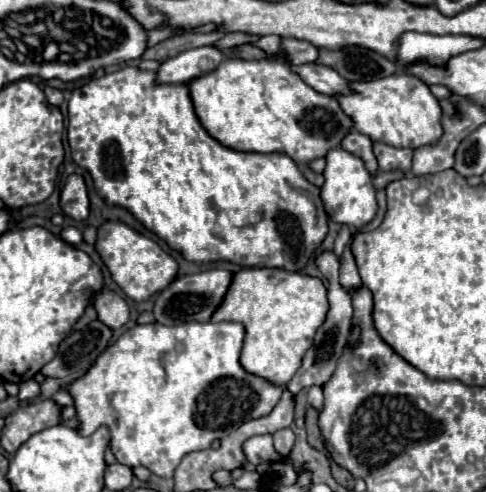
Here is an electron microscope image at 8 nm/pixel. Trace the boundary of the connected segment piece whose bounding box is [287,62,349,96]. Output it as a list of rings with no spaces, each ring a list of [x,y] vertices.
[[[287,62],[287,64],[291,66],[291,70],[293,70],[295,74],[301,76],[301,80],[303,80],[305,84],[309,84],[311,88],[315,88],[315,90],[321,92],[321,94],[331,96],[331,94],[349,92],[347,80],[341,78],[337,72],[333,72],[333,68],[327,68],[327,66],[321,66],[321,64],[315,64],[315,62],[299,64],[299,66],[295,66],[295,64],[291,64],[291,62]]]

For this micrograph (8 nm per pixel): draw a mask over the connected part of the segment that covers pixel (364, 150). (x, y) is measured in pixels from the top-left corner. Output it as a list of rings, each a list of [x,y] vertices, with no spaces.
[[[351,130],[343,140],[341,140],[341,146],[347,150],[347,152],[353,152],[355,156],[361,156],[369,168],[369,172],[377,174],[377,160],[373,156],[373,150],[371,150],[371,138],[361,134],[361,132],[355,132]]]

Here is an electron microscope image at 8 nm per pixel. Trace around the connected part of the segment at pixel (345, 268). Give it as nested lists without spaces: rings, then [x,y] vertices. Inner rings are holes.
[[[349,248],[345,250],[345,254],[343,254],[343,260],[341,260],[341,284],[349,290],[349,288],[353,288],[353,290],[359,290],[359,288],[363,288],[361,284],[361,278],[359,278],[359,274],[357,274],[357,266],[355,266],[355,260],[353,260],[353,254],[349,252]]]

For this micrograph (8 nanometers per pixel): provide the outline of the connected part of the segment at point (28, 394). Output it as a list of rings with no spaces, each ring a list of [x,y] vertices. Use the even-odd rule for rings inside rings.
[[[25,380],[19,384],[19,400],[33,400],[39,396],[39,384],[35,380]]]

